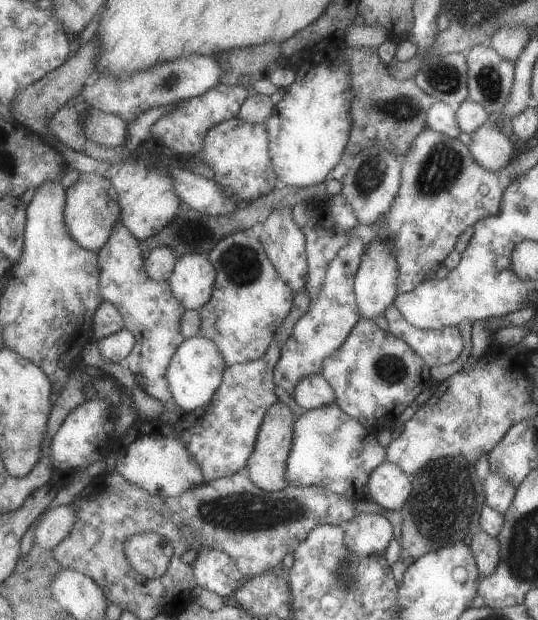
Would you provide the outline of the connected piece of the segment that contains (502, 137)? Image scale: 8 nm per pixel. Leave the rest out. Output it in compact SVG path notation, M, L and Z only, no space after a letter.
M492 119L485 122L471 135L470 148L476 160L486 169L504 168L514 157L515 151L504 130L497 129Z

